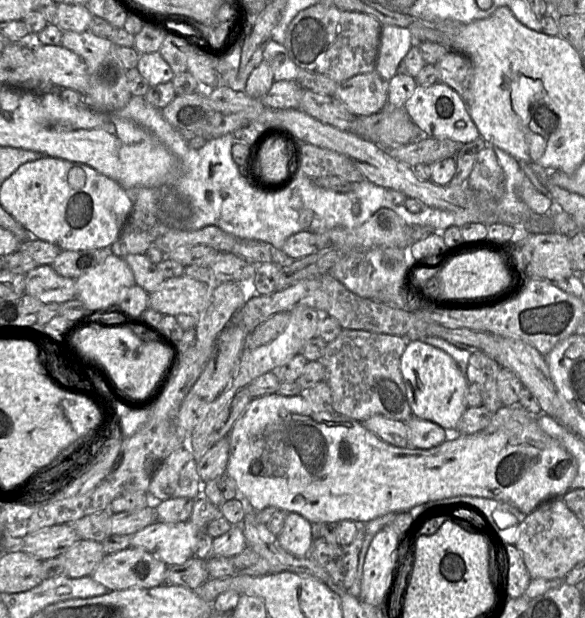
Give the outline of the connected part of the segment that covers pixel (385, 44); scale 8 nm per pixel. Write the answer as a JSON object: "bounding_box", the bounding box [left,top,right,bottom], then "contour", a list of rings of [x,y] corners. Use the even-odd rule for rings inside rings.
{"bounding_box":[375,26,414,82],"contour":[[[382,26],[375,71],[383,80],[389,82],[401,71],[402,61],[414,43],[408,29]]]}

